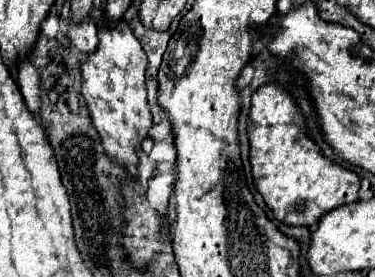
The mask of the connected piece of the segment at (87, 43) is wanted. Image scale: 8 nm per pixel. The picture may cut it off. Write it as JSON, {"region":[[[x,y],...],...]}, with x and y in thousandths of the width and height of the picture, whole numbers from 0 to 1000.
{"region":[[[221,65],[216,79],[184,94],[179,137],[205,181],[243,188],[259,166],[259,94],[243,79],[243,65]]]}

